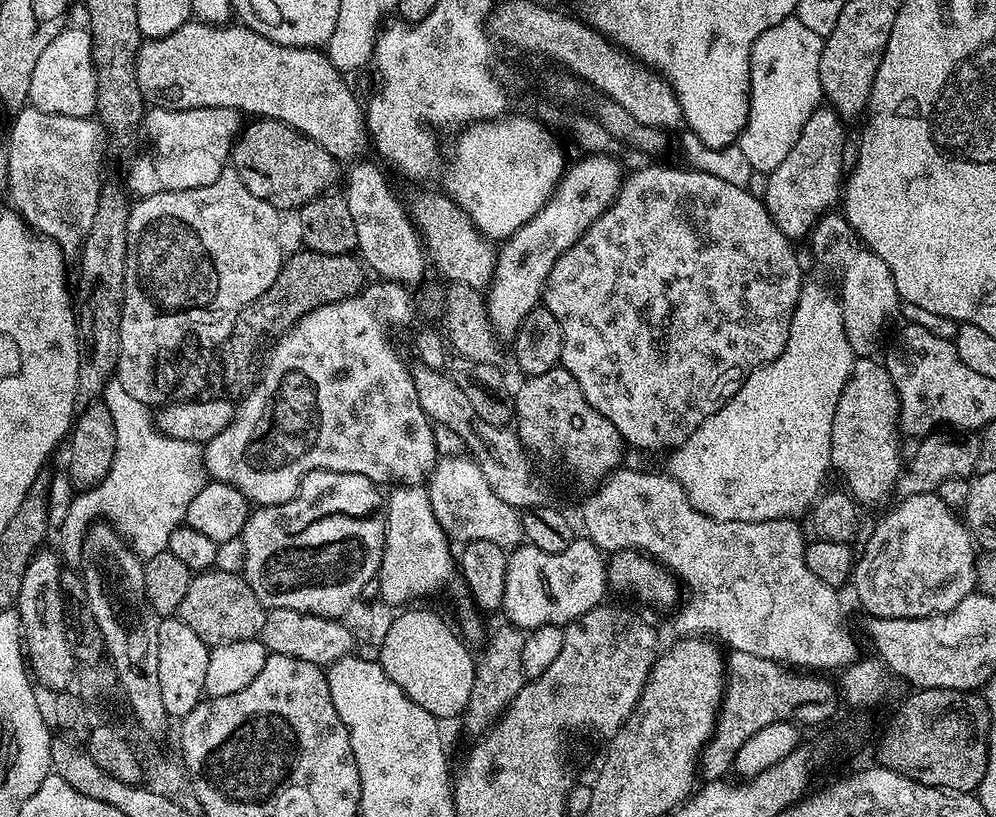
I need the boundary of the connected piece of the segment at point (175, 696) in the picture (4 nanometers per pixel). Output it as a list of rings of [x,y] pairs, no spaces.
[[[179,618],[161,619],[158,626],[158,686],[162,689],[162,702],[166,705],[169,717],[183,718],[199,706],[201,700],[205,699],[206,693],[206,666],[210,666],[210,645],[202,642],[186,622]]]

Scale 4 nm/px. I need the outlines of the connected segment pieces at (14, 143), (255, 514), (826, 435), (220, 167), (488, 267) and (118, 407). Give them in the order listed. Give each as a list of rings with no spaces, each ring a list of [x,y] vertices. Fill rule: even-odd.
[[[25,106],[11,117],[12,133],[8,136],[6,147],[8,149],[8,161],[10,162],[10,170],[8,171],[8,190],[6,193],[7,199],[12,199],[11,207],[19,212],[24,217],[24,221],[29,228],[35,230],[39,235],[47,236],[50,240],[55,240],[61,248],[65,250],[79,249],[84,243],[85,236],[88,235],[90,226],[94,226],[94,214],[96,213],[96,203],[100,198],[100,189],[102,181],[100,181],[100,159],[103,158],[104,152],[104,136],[101,125],[92,118],[74,118],[73,116],[59,116],[58,114],[46,114],[42,110]]]
[[[314,470],[302,478],[294,498],[290,502],[281,504],[266,504],[257,507],[249,515],[244,524],[242,541],[245,550],[245,562],[242,575],[247,580],[250,590],[254,590],[256,597],[263,602],[265,609],[285,608],[286,610],[298,610],[299,612],[309,612],[315,616],[331,616],[333,618],[343,617],[344,612],[356,600],[361,599],[361,592],[371,579],[377,578],[382,554],[384,553],[384,508],[382,507],[381,489],[370,478],[362,474],[353,472],[331,472],[330,470]]]
[[[805,283],[782,354],[748,375],[738,394],[734,394],[722,410],[710,414],[684,444],[669,455],[672,457],[668,460],[667,475],[680,483],[698,511],[722,522],[770,522],[804,516],[821,495],[824,479],[832,468],[830,430],[834,426],[838,398],[850,378],[853,363],[837,293],[828,292],[824,284]]]
[[[152,106],[144,113],[142,128],[148,131],[152,148],[160,155],[160,168],[168,183],[165,185],[175,185],[176,175],[183,168],[189,185],[213,184],[229,163],[232,145],[242,131],[242,116],[232,108],[170,110]]]
[[[444,194],[441,197],[441,200],[434,200],[430,196],[416,196],[406,204],[415,229],[422,237],[427,259],[431,267],[436,267],[448,282],[487,289],[496,269],[497,245],[472,224],[471,218],[461,211],[449,195]]]
[[[113,378],[104,385],[102,402],[110,410],[110,418],[114,418],[114,462],[110,462],[110,470],[102,482],[73,495],[65,522],[58,528],[59,551],[65,561],[79,561],[84,535],[91,525],[103,518],[128,541],[137,556],[147,558],[162,554],[168,550],[170,534],[184,524],[184,515],[190,510],[190,502],[194,502],[194,494],[206,483],[201,445],[170,438],[161,432],[153,409],[138,402],[118,379]]]

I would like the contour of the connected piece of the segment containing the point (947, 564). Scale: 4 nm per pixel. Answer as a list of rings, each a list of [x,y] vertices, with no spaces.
[[[936,492],[903,497],[893,512],[880,520],[872,532],[864,553],[854,564],[851,583],[856,584],[856,596],[864,604],[872,604],[872,616],[886,618],[922,618],[952,612],[962,598],[977,587],[978,553],[972,545],[973,533],[967,523]]]

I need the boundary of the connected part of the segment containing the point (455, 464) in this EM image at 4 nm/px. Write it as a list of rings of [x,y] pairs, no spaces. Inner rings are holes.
[[[467,455],[437,459],[436,467],[428,474],[426,487],[434,518],[438,518],[442,530],[453,541],[485,540],[505,550],[520,547],[524,540],[520,512],[494,494],[475,460]]]

